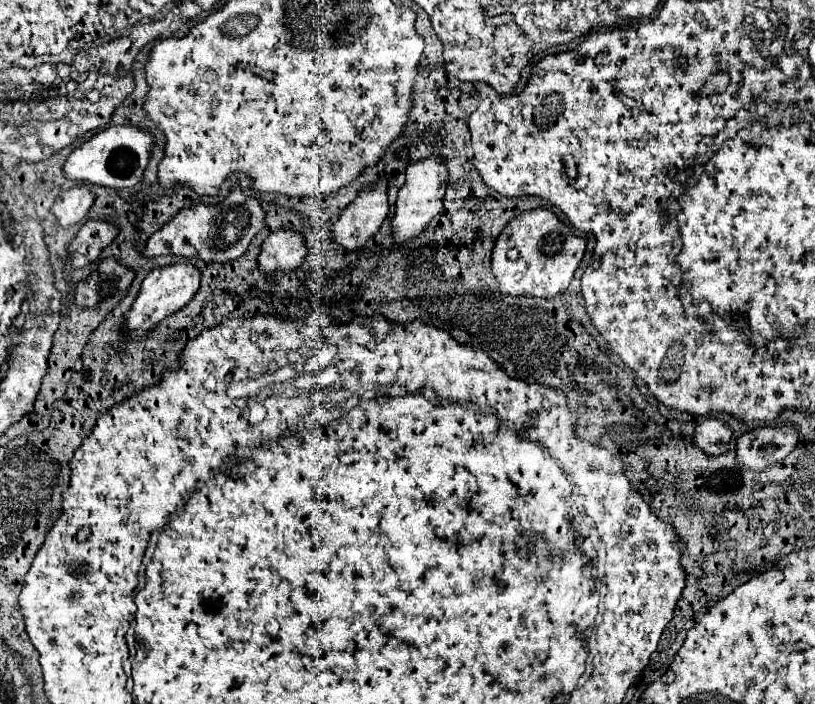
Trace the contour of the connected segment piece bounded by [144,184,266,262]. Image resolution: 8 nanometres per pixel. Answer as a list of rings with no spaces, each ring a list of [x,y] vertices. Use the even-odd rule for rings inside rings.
[[[232,186],[230,194],[220,204],[190,204],[182,208],[170,220],[152,234],[144,248],[144,256],[162,256],[162,254],[176,254],[176,256],[198,256],[204,262],[228,262],[242,256],[252,242],[252,238],[264,228],[264,210],[260,196],[246,196],[240,186]]]

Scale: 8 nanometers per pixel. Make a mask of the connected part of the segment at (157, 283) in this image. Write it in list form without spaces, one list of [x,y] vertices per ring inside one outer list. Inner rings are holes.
[[[178,262],[178,264],[172,264],[172,266],[162,266],[162,268],[150,270],[150,274],[142,282],[140,294],[134,300],[132,310],[126,314],[126,322],[122,324],[124,330],[128,330],[130,336],[138,336],[138,338],[144,336],[160,320],[164,320],[172,312],[184,308],[194,298],[198,288],[200,288],[200,270],[192,264]]]

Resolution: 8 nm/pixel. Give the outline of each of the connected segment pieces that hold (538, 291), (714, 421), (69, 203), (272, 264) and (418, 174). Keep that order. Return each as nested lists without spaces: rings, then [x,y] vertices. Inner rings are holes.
[[[536,208],[516,216],[498,236],[492,252],[492,272],[500,288],[510,296],[554,298],[564,292],[574,278],[586,252],[586,238],[578,236],[572,226],[564,224],[546,208]]]
[[[706,418],[696,426],[694,444],[702,448],[708,456],[720,456],[728,450],[732,438],[730,426],[720,418]]]
[[[74,186],[70,190],[60,192],[52,206],[52,214],[58,218],[60,226],[74,226],[86,218],[90,206],[94,204],[94,198],[96,196],[90,192],[88,186]]]
[[[278,230],[272,232],[258,256],[258,264],[262,272],[274,270],[294,270],[306,258],[306,238],[302,232],[296,230]]]
[[[438,154],[412,160],[406,168],[406,182],[398,190],[398,202],[396,202],[396,216],[392,218],[394,226],[394,240],[396,242],[406,242],[418,234],[430,224],[434,216],[440,214],[442,210],[442,198],[448,186],[448,166],[446,160]]]

